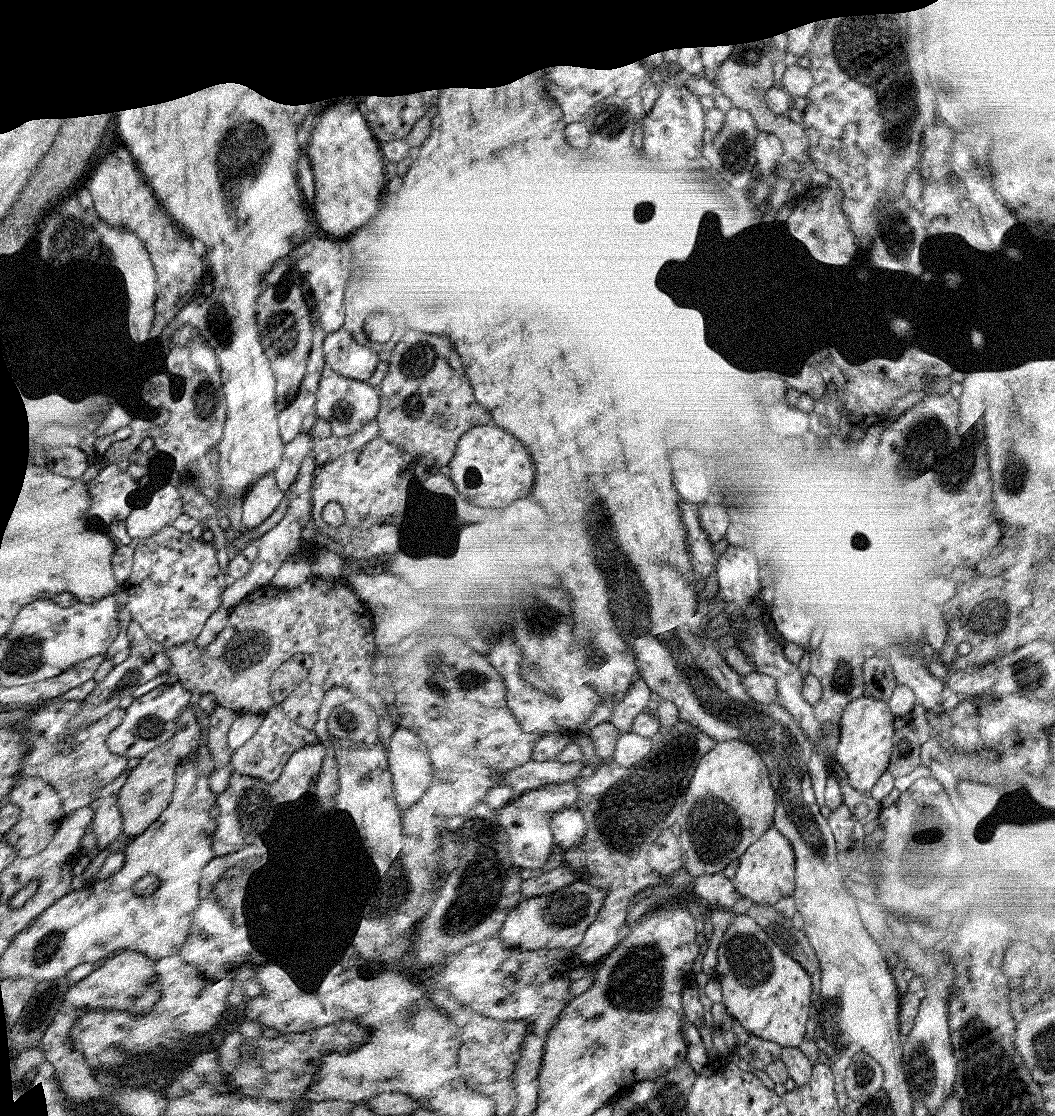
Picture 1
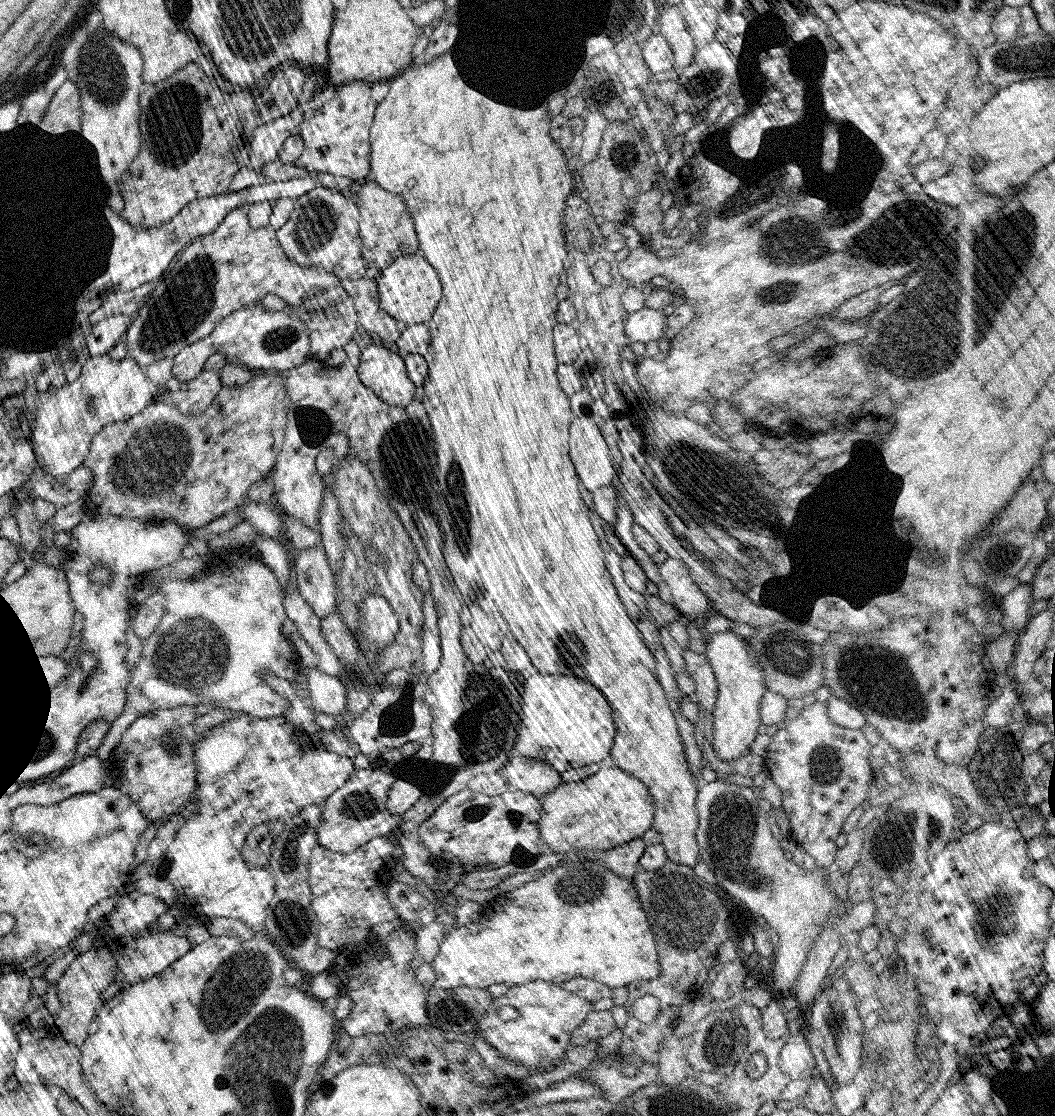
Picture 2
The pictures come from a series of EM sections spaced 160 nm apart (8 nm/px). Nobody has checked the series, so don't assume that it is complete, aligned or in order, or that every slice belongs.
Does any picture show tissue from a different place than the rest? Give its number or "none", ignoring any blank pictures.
none

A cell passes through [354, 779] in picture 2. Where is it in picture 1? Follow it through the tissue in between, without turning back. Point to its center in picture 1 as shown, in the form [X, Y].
[552, 921]

